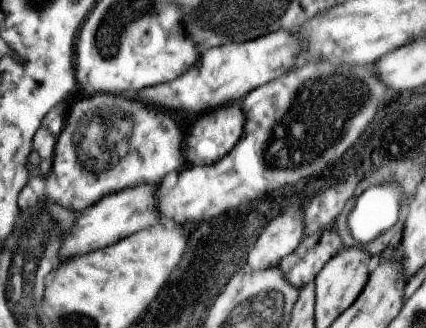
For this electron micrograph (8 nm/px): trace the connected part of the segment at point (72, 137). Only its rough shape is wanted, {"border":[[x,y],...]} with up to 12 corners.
{"border":[[94,94],[68,110],[44,196],[76,214],[178,170],[178,122]]}

